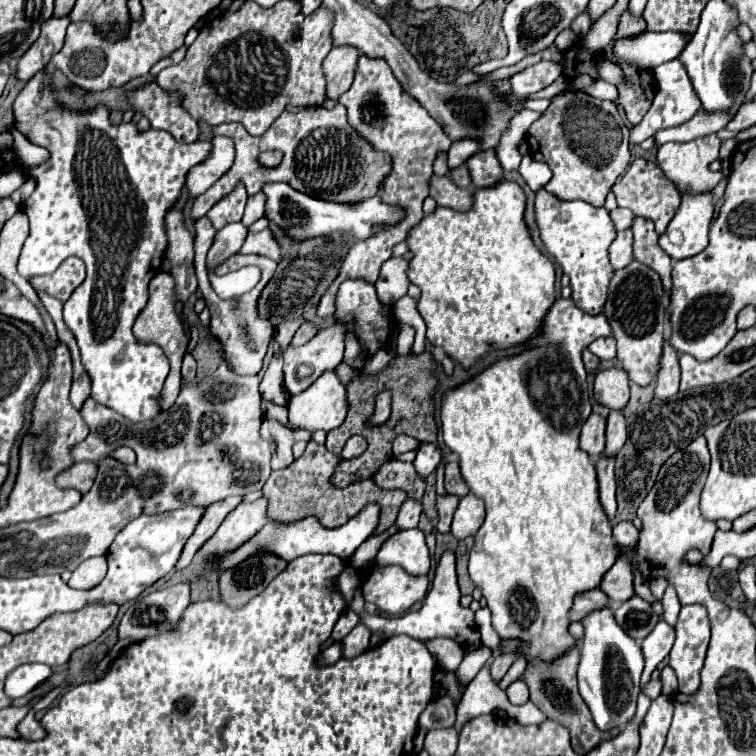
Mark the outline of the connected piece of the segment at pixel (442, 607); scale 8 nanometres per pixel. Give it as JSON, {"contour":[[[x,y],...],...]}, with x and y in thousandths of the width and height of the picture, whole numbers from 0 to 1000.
{"contour":[[[587,730],[582,743],[579,743],[579,751],[577,751],[577,762],[574,762],[574,770],[571,770],[571,778],[558,799],[556,807],[545,807],[540,812],[534,812],[532,817],[508,817],[508,815],[492,815],[481,807],[481,791],[476,786],[476,775],[471,778],[471,786],[468,786],[468,794],[463,796],[463,804],[476,815],[476,820],[492,833],[492,836],[508,836],[511,841],[521,841],[521,839],[537,839],[542,844],[562,848],[565,847],[565,839],[571,841],[598,844],[601,849],[606,849],[611,854],[611,860],[619,865],[624,860],[632,860],[638,854],[638,847],[635,847],[635,836],[627,825],[627,810],[622,804],[611,804],[608,802],[608,780],[606,780],[606,767],[603,767],[603,741],[601,741],[601,733],[598,730]]]}

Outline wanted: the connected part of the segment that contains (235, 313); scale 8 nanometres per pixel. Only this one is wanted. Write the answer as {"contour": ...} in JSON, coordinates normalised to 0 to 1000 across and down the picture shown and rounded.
{"contour":[[[265,288],[259,291],[259,320],[257,320],[257,328],[259,328],[259,341],[257,341],[257,352],[259,352],[259,365],[262,365],[262,376],[265,376],[265,384],[267,384],[267,392],[272,397],[272,407],[278,410],[278,442],[294,455],[294,463],[296,463],[296,471],[299,476],[304,476],[304,484],[320,495],[320,497],[331,497],[331,495],[341,495],[344,487],[347,487],[347,476],[352,471],[354,456],[360,442],[362,442],[362,434],[357,429],[357,423],[352,423],[352,418],[341,418],[341,392],[347,386],[347,381],[357,373],[357,368],[362,365],[362,357],[365,357],[365,347],[352,341],[352,339],[325,339],[325,336],[312,336],[307,339],[302,347],[296,347],[286,362],[294,365],[294,362],[302,362],[307,360],[310,354],[320,354],[325,349],[339,349],[344,352],[347,357],[347,370],[341,373],[341,378],[336,384],[331,384],[328,389],[317,392],[315,397],[294,397],[288,394],[288,389],[280,384],[278,378],[278,370],[275,370],[275,357],[272,357],[272,333],[278,331],[280,325],[280,317],[283,317],[283,299],[278,296],[275,288]]]}

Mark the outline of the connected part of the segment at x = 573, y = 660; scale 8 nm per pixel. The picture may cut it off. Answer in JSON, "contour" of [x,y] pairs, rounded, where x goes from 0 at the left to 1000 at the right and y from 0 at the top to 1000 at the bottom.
{"contour":[[[757,857],[749,868],[741,868],[738,873],[733,873],[733,878],[717,878],[717,876],[706,876],[701,878],[701,884],[696,884],[690,899],[698,905],[701,910],[701,926],[733,955],[749,960],[757,971],[757,989],[765,997],[778,997],[783,989],[788,989],[794,981],[807,979],[812,974],[817,974],[817,963],[807,966],[807,968],[796,968],[791,966],[791,960],[786,958],[780,939],[775,934],[775,929],[770,926],[770,921],[765,918],[765,907],[762,907],[762,886],[765,886],[765,876],[767,876],[767,862],[765,857]]]}

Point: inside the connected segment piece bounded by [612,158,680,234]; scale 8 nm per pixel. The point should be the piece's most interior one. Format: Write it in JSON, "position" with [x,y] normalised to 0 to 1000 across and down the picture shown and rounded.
{"position":[852,249]}

